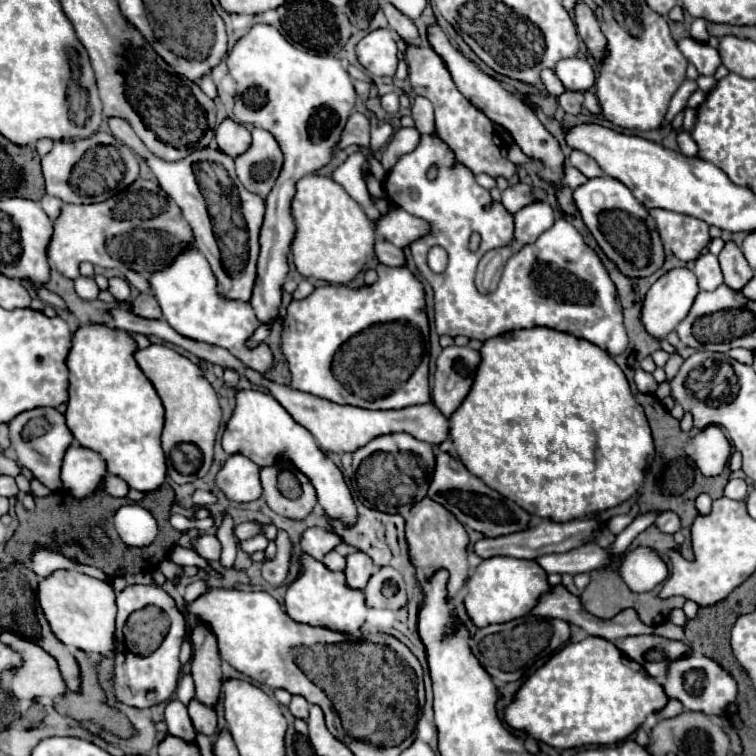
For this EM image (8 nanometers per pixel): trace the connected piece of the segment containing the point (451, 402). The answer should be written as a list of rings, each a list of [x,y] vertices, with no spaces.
[[[451,345],[439,355],[431,397],[445,417],[451,417],[471,391],[479,363],[481,353],[469,347]]]

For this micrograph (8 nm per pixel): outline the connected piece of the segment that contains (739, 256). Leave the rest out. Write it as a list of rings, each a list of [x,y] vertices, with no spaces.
[[[733,241],[725,243],[723,251],[719,253],[719,263],[721,263],[725,283],[729,287],[733,287],[735,291],[741,291],[745,287],[745,283],[749,283],[751,277],[755,275],[755,271],[749,267],[745,255]]]

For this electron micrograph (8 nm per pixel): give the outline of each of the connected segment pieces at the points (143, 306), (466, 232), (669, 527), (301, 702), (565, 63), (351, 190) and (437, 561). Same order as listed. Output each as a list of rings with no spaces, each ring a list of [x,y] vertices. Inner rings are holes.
[[[141,293],[133,301],[133,313],[145,319],[161,319],[161,307],[151,293]]]
[[[421,135],[415,151],[397,161],[385,179],[385,193],[393,205],[431,223],[431,233],[413,243],[411,253],[417,269],[435,291],[435,327],[439,335],[465,335],[469,339],[487,341],[517,329],[549,327],[591,341],[613,357],[627,349],[629,339],[623,327],[623,309],[617,299],[615,283],[601,257],[583,241],[581,233],[569,221],[557,219],[535,243],[525,245],[513,255],[505,265],[497,291],[481,295],[475,287],[477,263],[483,253],[493,247],[503,247],[513,239],[513,215],[509,215],[501,203],[491,203],[489,191],[477,185],[471,171],[453,167],[449,147],[433,135]],[[433,165],[441,167],[441,171],[435,181],[429,181],[427,169]],[[471,233],[481,235],[477,251],[469,251]],[[433,245],[441,245],[449,255],[449,267],[443,273],[433,273],[427,265],[427,251]],[[597,281],[603,281],[603,303],[597,295]]]
[[[663,511],[657,517],[655,525],[661,527],[661,531],[665,531],[665,533],[677,533],[681,529],[681,521],[679,521],[677,513],[673,513],[673,511]]]
[[[295,695],[295,697],[291,699],[289,709],[291,709],[293,717],[299,717],[299,719],[307,719],[307,715],[309,715],[309,703],[307,703],[301,695]]]
[[[571,57],[557,63],[557,77],[569,91],[587,91],[595,85],[595,71],[587,59]]]
[[[361,151],[349,155],[349,159],[333,173],[333,179],[335,179],[339,185],[343,185],[343,187],[347,189],[347,193],[349,193],[359,205],[363,205],[367,217],[369,217],[373,223],[377,223],[377,219],[379,219],[381,213],[377,211],[375,201],[373,201],[373,197],[369,195],[365,181],[361,179],[361,167],[363,167],[363,163],[365,163],[365,155],[363,155]]]
[[[425,497],[423,501],[415,503],[411,507],[409,519],[407,519],[407,543],[411,551],[411,563],[419,569],[423,569],[425,577],[429,579],[433,571],[445,567],[449,571],[449,599],[459,591],[463,581],[469,575],[469,563],[467,563],[467,547],[469,547],[469,535],[465,527],[457,521],[453,513],[449,513],[441,503],[433,501],[431,497]]]

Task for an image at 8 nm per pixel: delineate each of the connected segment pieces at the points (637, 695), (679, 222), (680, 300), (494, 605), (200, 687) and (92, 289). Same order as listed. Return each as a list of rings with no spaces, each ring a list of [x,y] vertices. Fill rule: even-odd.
[[[587,637],[565,645],[523,683],[505,711],[505,721],[557,749],[613,745],[625,741],[647,715],[659,713],[667,701],[663,687],[643,665],[625,657],[615,643]]]
[[[653,209],[657,231],[665,247],[681,261],[695,261],[709,245],[709,225],[691,215],[681,215],[665,209]]]
[[[677,267],[677,269],[671,269],[667,271],[665,275],[661,275],[653,285],[651,289],[647,291],[647,297],[643,301],[643,311],[641,311],[641,321],[647,329],[649,335],[657,337],[657,339],[663,339],[667,337],[669,331],[673,331],[689,313],[695,297],[699,293],[699,285],[697,285],[697,277],[693,275],[691,269],[687,267]]]
[[[491,557],[481,561],[477,573],[469,579],[469,593],[465,595],[465,607],[471,621],[477,627],[491,623],[507,623],[531,613],[543,593],[549,593],[551,585],[547,573],[537,561],[513,559],[513,557]]]
[[[197,621],[191,627],[191,645],[193,645],[191,675],[195,681],[195,697],[201,699],[201,703],[213,707],[223,685],[217,639],[205,623]]]
[[[77,277],[75,279],[75,291],[81,299],[95,299],[99,295],[99,287],[93,277]]]

